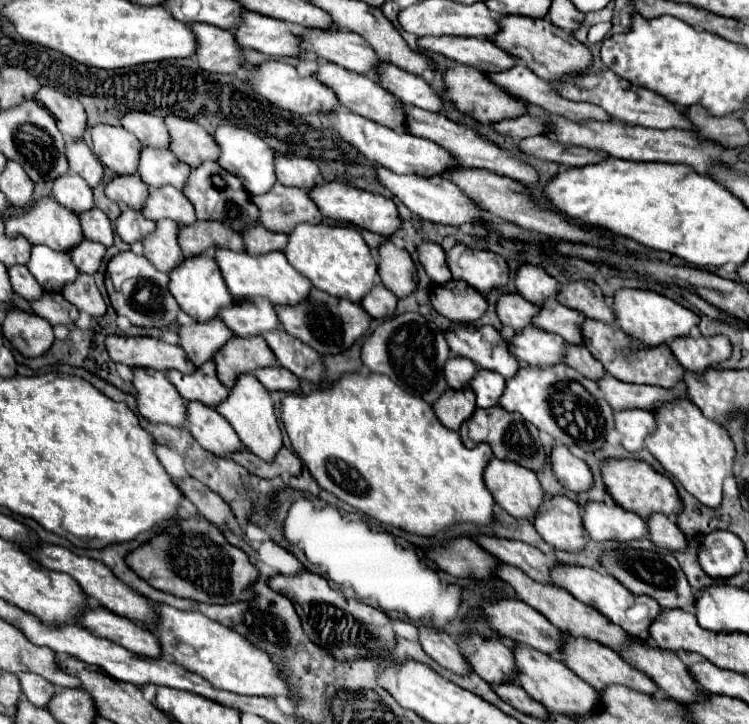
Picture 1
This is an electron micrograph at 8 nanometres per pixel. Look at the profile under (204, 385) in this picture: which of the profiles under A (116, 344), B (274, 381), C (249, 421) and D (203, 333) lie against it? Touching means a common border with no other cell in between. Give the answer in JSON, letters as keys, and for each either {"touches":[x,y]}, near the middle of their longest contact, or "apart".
{"A":{"touches":[181,372]},"B":"apart","C":{"touches":[223,400]},"D":{"touches":[205,362]}}

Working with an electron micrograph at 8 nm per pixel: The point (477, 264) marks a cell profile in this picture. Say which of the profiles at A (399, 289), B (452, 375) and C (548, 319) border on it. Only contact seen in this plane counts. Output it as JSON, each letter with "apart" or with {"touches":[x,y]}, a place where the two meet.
{"A":"apart","B":"apart","C":"apart"}

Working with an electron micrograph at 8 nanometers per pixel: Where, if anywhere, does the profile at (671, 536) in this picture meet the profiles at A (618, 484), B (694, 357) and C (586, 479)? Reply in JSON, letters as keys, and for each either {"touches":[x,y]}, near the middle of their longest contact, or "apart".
{"A":{"touches":[663,515]},"B":"apart","C":"apart"}

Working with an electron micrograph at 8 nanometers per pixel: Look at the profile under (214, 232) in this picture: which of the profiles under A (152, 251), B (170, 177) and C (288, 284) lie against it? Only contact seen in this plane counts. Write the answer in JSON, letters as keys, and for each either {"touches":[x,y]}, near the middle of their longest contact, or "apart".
{"A":{"touches":[179,242]},"B":"apart","C":{"touches":[229,249]}}

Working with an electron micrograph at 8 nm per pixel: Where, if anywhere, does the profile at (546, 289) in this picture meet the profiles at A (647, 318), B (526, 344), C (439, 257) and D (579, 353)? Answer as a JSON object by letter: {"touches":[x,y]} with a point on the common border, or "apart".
{"A":"apart","B":"apart","C":"apart","D":"apart"}

